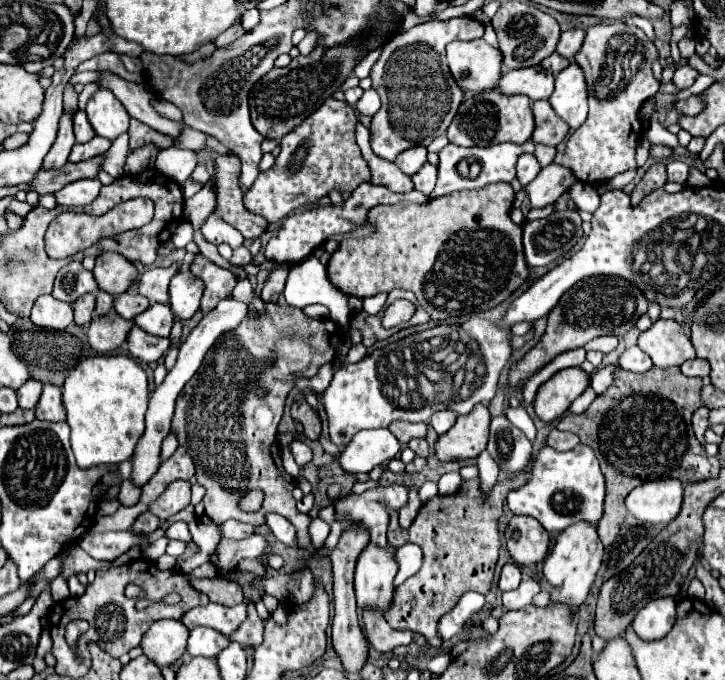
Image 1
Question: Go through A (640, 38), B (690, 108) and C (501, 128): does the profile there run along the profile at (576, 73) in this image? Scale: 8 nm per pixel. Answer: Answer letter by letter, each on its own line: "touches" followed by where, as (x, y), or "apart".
A: touches (586, 92)
B: apart
C: apart

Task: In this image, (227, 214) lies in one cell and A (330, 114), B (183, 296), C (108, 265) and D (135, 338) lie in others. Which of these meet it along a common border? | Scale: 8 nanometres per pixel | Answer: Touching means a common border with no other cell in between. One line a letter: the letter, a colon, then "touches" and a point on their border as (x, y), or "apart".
A: touches (253, 212)
B: apart
C: apart
D: apart

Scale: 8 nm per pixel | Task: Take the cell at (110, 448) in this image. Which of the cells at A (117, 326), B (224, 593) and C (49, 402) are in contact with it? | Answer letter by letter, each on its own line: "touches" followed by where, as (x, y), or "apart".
A: touches (105, 353)
B: apart
C: touches (62, 402)

